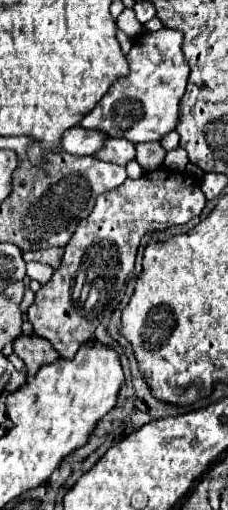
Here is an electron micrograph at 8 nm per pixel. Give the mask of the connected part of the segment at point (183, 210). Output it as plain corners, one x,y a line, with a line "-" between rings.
168,167
146,171
142,177
126,179
120,187
98,195
92,213
82,223
78,223
72,239
64,247
62,265
54,271
52,279
40,287
34,303
28,309
28,321
32,323
34,333
48,339
54,345
54,349
60,353
60,357
72,359
80,343
90,341
94,337
94,329
100,325
106,305
114,297
118,297
120,291
124,289
128,275
134,271
134,259
142,235
158,229
166,229
170,225
186,223
192,217
198,217
204,205
206,205
206,197
200,191
198,179
190,173
178,173

